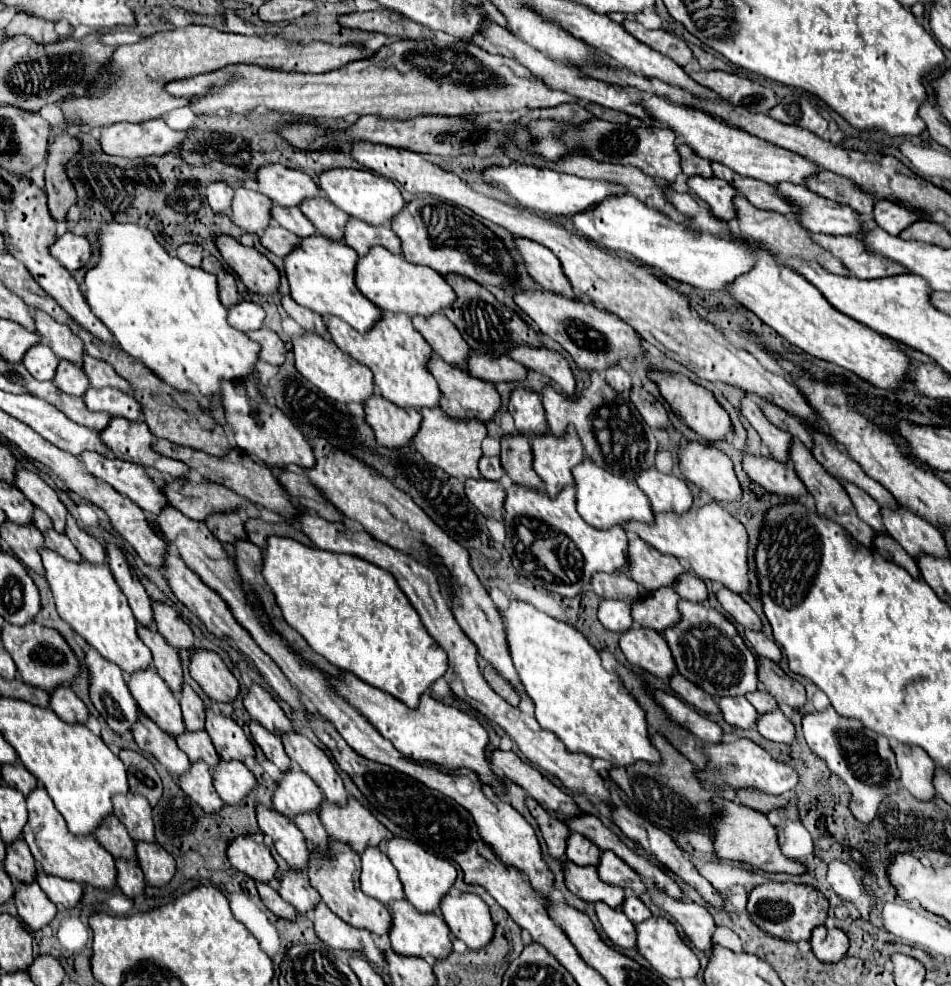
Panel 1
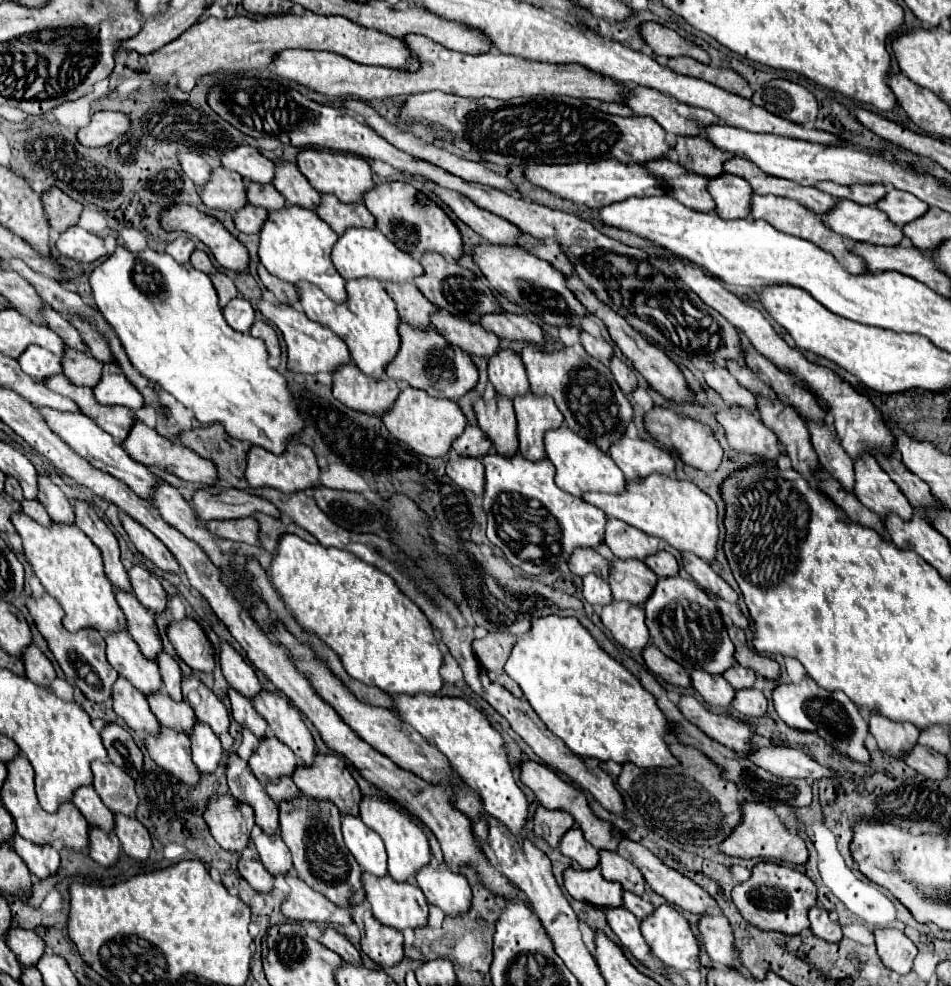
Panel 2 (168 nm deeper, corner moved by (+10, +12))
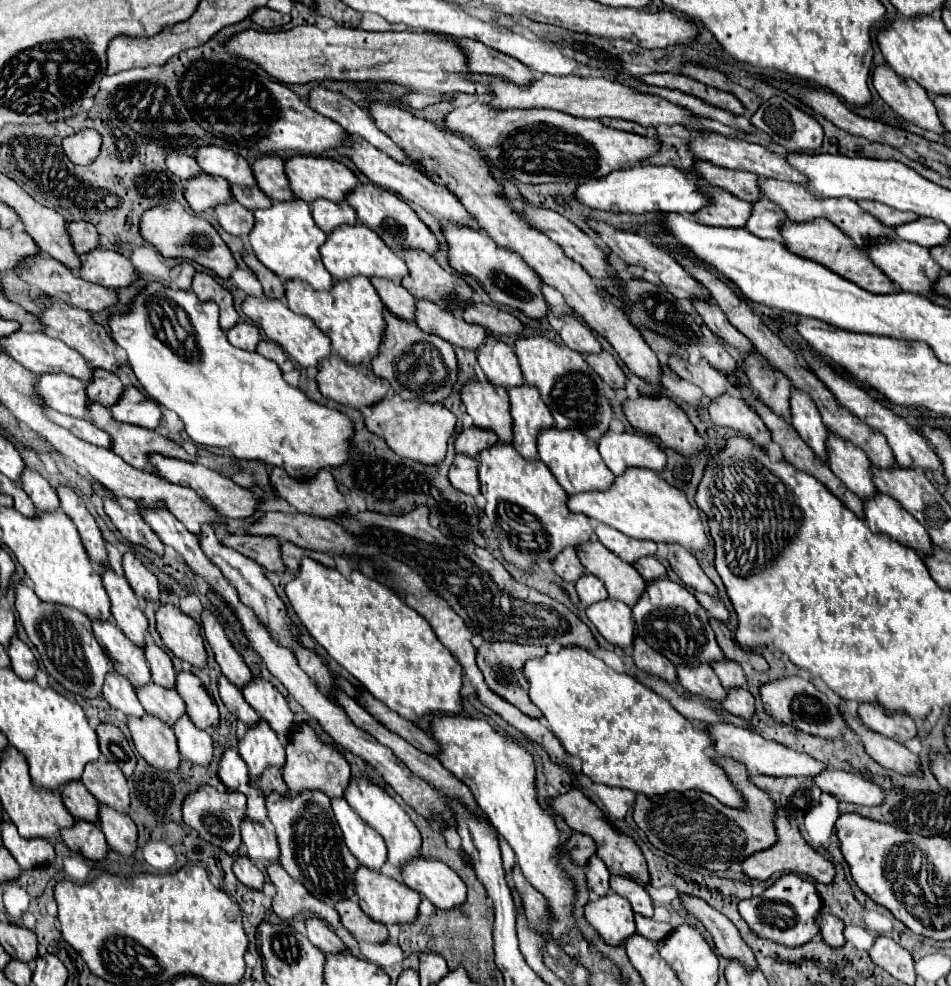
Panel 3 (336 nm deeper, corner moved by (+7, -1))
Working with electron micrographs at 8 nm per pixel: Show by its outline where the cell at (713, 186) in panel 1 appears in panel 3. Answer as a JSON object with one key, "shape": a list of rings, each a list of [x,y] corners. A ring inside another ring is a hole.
{"shape":[[[766,198],[754,202],[752,206],[754,206],[754,210],[746,224],[746,230],[758,238],[778,240],[780,244],[784,244],[780,228],[786,222],[786,214],[782,214],[782,208],[778,208],[778,204],[770,202]]]}

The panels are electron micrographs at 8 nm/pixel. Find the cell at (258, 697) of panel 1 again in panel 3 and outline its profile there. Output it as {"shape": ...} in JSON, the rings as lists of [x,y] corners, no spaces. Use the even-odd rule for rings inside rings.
{"shape":[[[206,608],[202,610],[202,628],[204,628],[206,640],[216,656],[216,662],[220,664],[222,674],[238,688],[242,688],[242,684],[248,684],[252,680],[250,668],[246,666],[242,654],[228,640],[220,620]]]}

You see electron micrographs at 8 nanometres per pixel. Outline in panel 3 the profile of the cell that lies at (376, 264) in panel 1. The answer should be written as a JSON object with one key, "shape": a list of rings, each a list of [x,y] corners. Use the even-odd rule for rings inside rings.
{"shape":[[[358,222],[358,224],[342,224],[342,228],[336,228],[326,242],[320,248],[320,256],[322,262],[326,266],[326,270],[336,278],[336,280],[348,280],[352,276],[366,276],[366,278],[390,278],[394,282],[400,282],[406,274],[408,268],[404,264],[404,260],[400,256],[396,256],[384,242],[382,238],[368,228],[366,224]]]}

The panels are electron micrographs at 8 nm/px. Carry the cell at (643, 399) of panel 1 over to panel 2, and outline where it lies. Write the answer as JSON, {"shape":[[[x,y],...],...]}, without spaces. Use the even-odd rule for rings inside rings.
{"shape":[[[613,357],[613,359],[611,359],[609,369],[613,371],[613,377],[615,377],[615,381],[619,383],[619,387],[621,387],[627,395],[631,395],[631,393],[635,391],[635,387],[637,387],[635,371],[633,371],[631,367],[627,367],[623,361],[619,361],[617,357]]]}

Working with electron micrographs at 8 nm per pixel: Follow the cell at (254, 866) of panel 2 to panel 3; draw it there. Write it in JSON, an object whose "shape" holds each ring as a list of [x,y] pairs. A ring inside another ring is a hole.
{"shape":[[[238,854],[238,858],[234,860],[234,874],[236,878],[244,884],[244,886],[250,886],[250,888],[256,888],[256,890],[262,890],[264,886],[264,874],[256,868],[256,864],[246,858],[244,854]]]}

